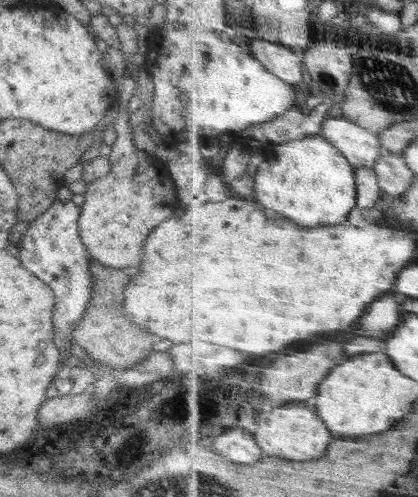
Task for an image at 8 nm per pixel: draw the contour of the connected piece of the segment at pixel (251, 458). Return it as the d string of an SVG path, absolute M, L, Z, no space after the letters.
M244 428L222 434L216 442L216 452L240 464L254 464L264 458L264 450L258 446L254 434Z

